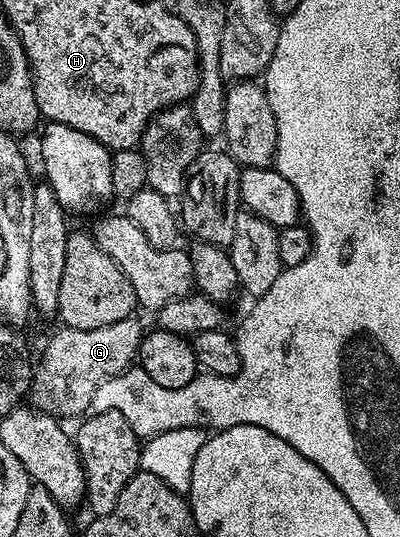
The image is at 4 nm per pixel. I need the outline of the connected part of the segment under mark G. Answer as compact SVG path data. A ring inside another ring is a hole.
M128 318L97 330L77 330L66 326L60 329L48 342L43 361L40 364L38 361L34 369L29 400L36 409L59 418L82 417L90 409L93 394L97 394L100 386L136 363L145 328L135 318Z

